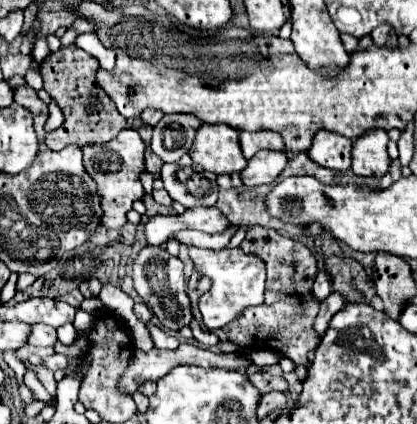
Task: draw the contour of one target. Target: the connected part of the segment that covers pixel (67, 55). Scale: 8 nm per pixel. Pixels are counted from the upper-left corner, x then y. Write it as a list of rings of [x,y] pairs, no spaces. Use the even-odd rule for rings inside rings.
[[[75,44],[67,46],[67,48],[59,48],[57,52],[49,54],[43,62],[41,62],[41,76],[43,76],[43,88],[49,92],[49,96],[57,102],[57,106],[63,110],[65,122],[61,128],[51,130],[45,138],[45,144],[51,150],[63,150],[65,146],[73,144],[73,146],[85,146],[85,144],[103,144],[109,142],[111,138],[115,138],[115,134],[123,128],[133,128],[135,124],[131,124],[127,118],[121,118],[117,114],[117,110],[109,110],[109,104],[103,102],[105,94],[99,88],[97,80],[95,80],[95,72],[97,72],[97,60],[87,54],[85,50],[77,48]],[[95,106],[101,108],[103,112],[103,120],[105,124],[97,124],[97,114],[95,114]]]

